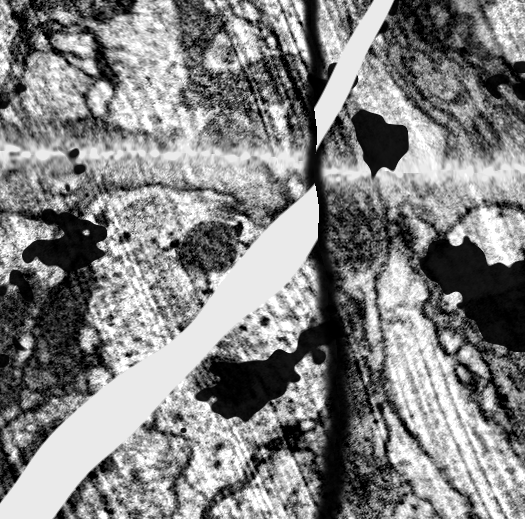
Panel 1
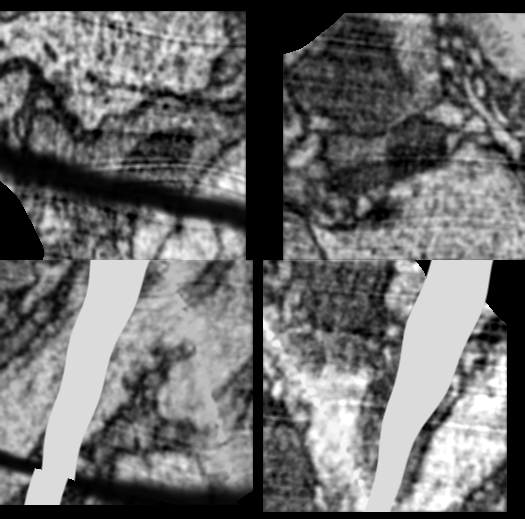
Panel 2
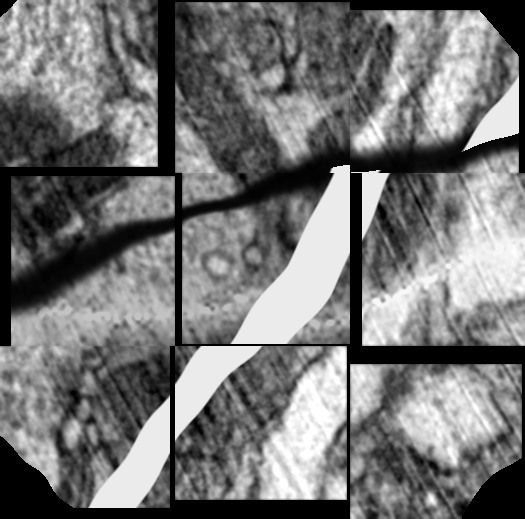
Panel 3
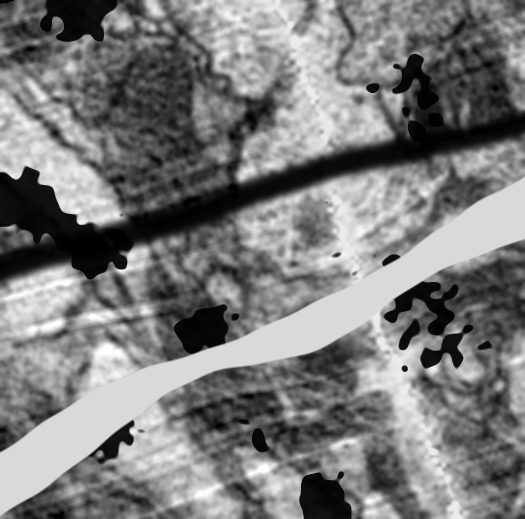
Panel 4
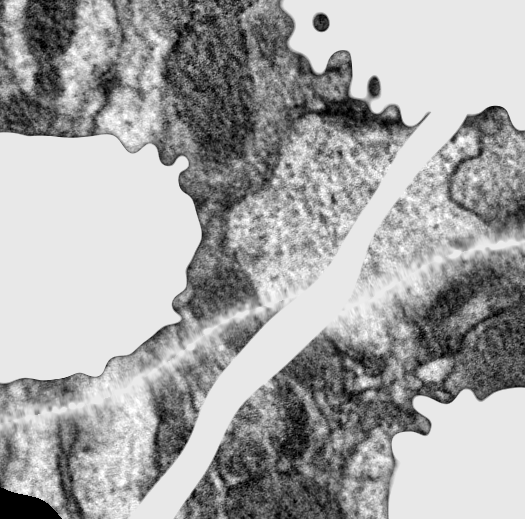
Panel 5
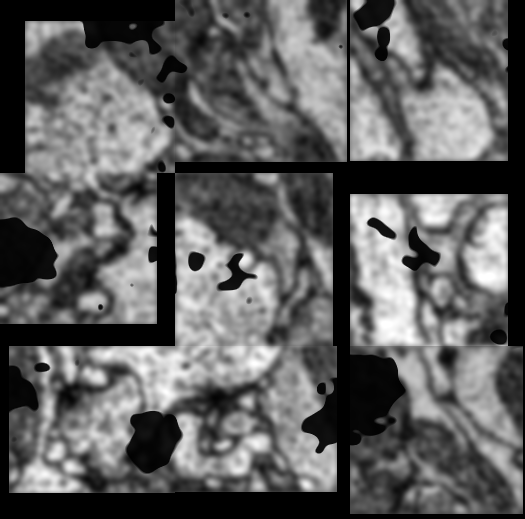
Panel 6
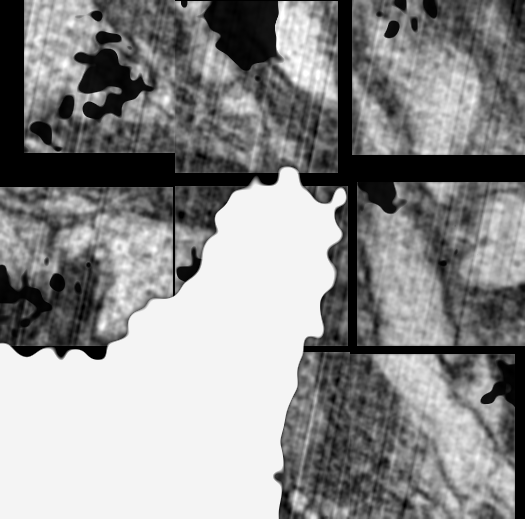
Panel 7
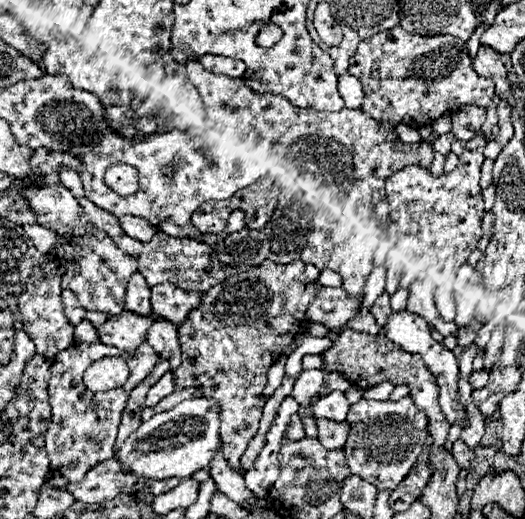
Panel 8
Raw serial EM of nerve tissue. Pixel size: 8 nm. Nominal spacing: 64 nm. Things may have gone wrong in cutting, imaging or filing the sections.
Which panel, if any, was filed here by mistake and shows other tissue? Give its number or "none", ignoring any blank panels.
8

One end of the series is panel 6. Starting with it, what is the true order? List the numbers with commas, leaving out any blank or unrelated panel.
6, 5, 2, 7, 3, 4, 1

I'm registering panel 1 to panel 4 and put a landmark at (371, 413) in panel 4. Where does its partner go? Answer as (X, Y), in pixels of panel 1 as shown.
(200, 90)

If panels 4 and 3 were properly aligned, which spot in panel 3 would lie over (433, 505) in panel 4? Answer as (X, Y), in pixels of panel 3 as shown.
(369, 42)

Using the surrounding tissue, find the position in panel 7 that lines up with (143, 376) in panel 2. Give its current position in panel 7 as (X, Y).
(420, 209)

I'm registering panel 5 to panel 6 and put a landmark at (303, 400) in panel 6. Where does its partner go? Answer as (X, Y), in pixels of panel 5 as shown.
(261, 79)

